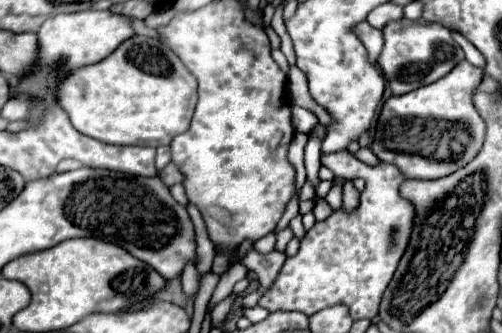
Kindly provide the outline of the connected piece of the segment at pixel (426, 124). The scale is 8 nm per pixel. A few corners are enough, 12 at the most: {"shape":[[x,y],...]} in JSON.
{"shape":[[482,69],[386,99],[374,155],[408,179],[470,163],[486,125]]}

